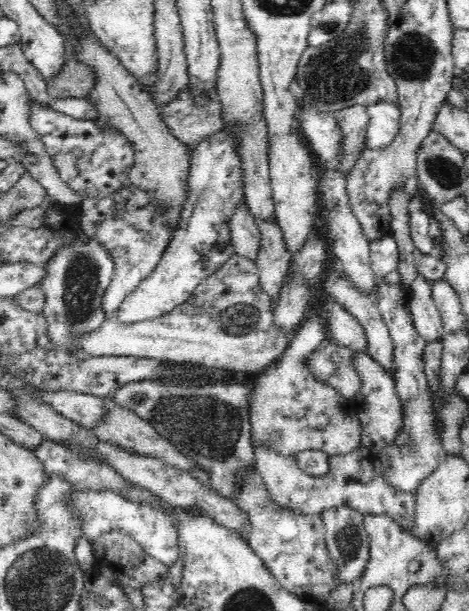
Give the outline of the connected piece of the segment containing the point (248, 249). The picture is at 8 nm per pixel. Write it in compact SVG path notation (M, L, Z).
M245 201L229 219L229 233L234 253L255 262L261 247L261 232Z

